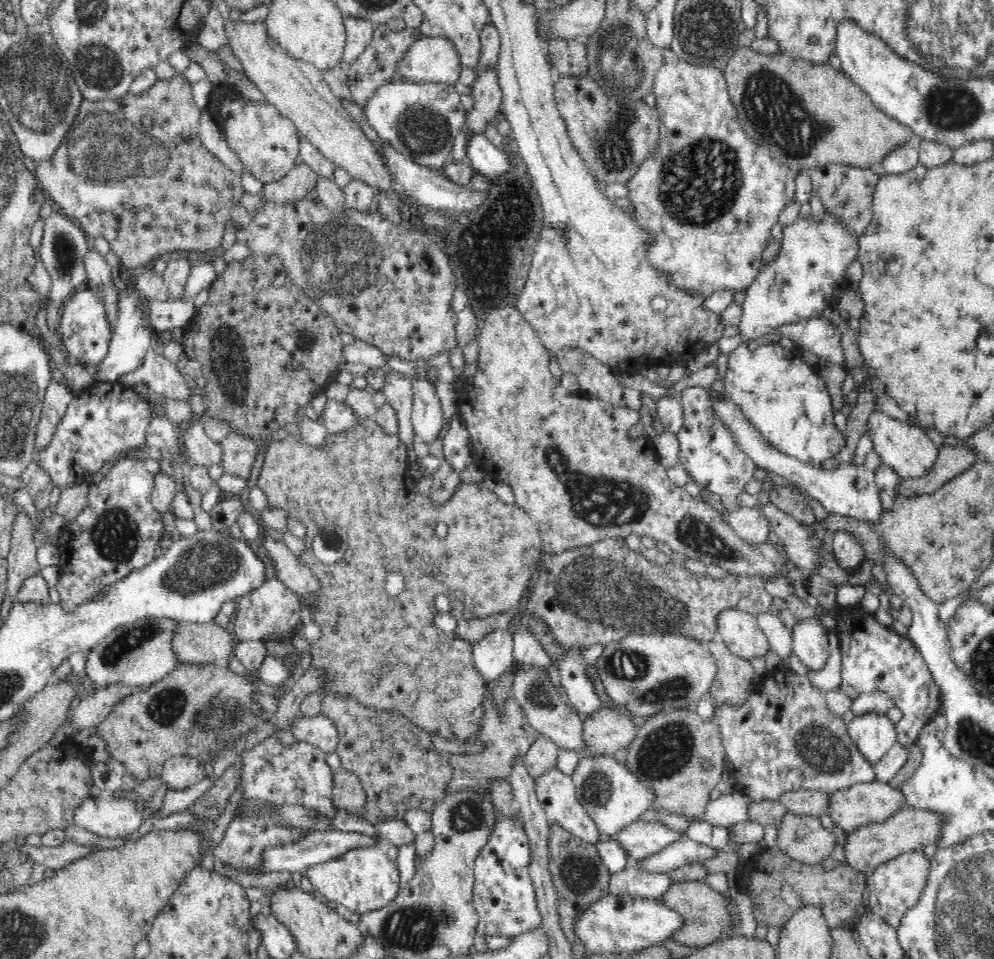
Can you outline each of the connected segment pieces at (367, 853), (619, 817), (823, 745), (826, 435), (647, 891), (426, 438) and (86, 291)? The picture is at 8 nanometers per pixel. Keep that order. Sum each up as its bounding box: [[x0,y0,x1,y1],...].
[[306,847,403,922],[572,756,654,838],[712,669,876,804],[722,343,846,468],[610,864,672,898],[411,375,443,445],[59,285,112,368]]

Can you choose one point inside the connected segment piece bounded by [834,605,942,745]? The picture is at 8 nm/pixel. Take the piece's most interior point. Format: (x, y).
(875, 658)

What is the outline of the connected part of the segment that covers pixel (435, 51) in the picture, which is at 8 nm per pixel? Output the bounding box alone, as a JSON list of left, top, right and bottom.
[395,36,460,84]

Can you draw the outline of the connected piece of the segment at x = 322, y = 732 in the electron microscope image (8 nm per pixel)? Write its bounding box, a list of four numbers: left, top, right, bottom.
[289,713,339,753]

